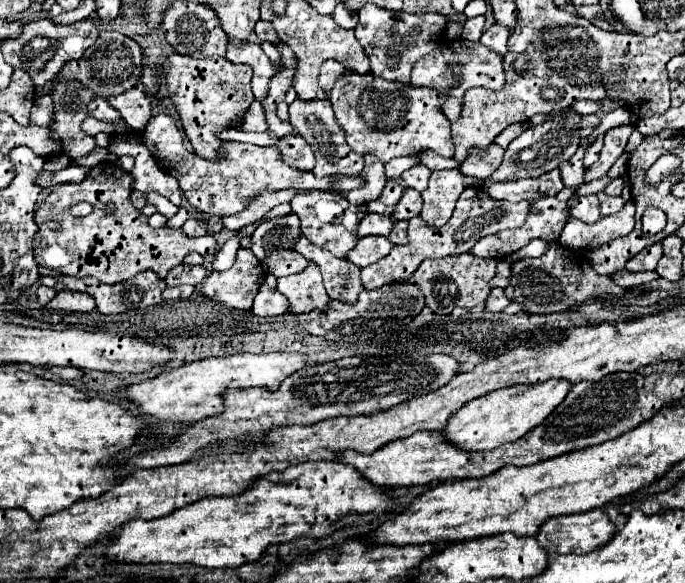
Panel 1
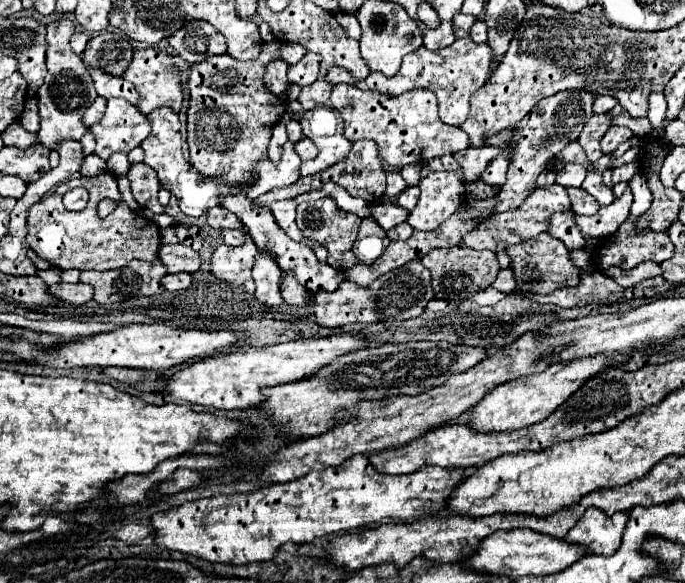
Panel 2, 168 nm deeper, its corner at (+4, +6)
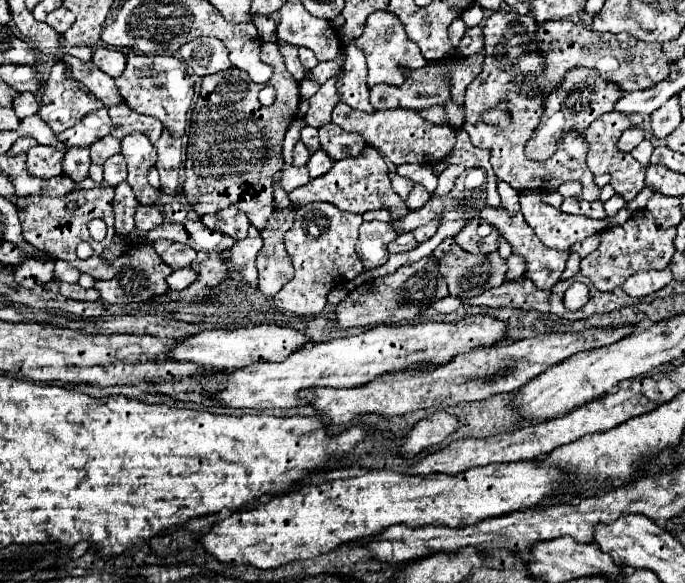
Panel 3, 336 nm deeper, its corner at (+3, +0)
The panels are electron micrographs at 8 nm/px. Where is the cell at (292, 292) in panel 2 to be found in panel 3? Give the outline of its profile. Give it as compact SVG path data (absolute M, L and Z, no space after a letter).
M309 203L299 207L293 227L285 233L285 249L293 259L295 275L273 297L275 307L297 315L319 315L327 305L327 293L363 271L355 253L361 223L363 219L359 219L359 215L341 211L331 203Z

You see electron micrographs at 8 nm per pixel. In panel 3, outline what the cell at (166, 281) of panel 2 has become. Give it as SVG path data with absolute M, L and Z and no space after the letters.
M183 269L183 271L173 271L167 277L167 285L171 291L183 291L197 279L197 273L193 269Z

